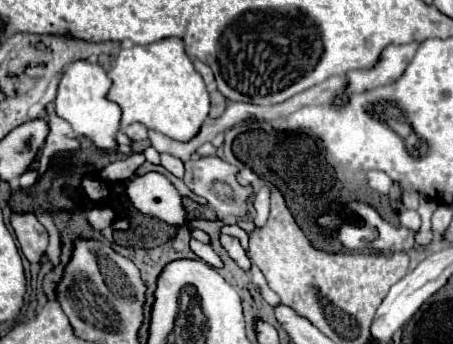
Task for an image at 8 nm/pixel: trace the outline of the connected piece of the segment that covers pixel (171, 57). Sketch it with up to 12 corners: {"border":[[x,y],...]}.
{"border":[[179,37],[121,49],[121,127],[189,141],[209,93]]}

